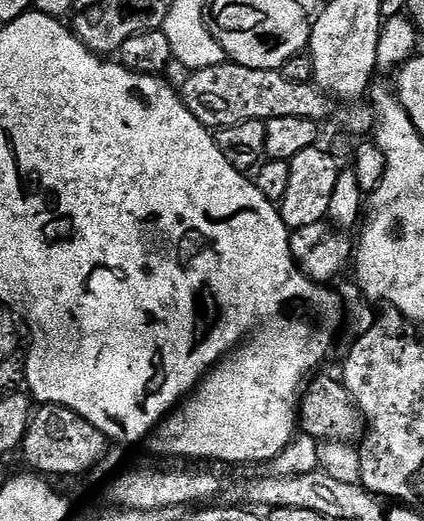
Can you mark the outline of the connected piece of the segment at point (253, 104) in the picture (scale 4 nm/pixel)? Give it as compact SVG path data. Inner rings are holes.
M224 60L213 68L201 68L186 75L181 97L183 103L208 128L236 126L249 120L266 123L270 118L297 116L323 124L331 114L332 99L311 82L285 80L278 70L245 68L241 64Z

